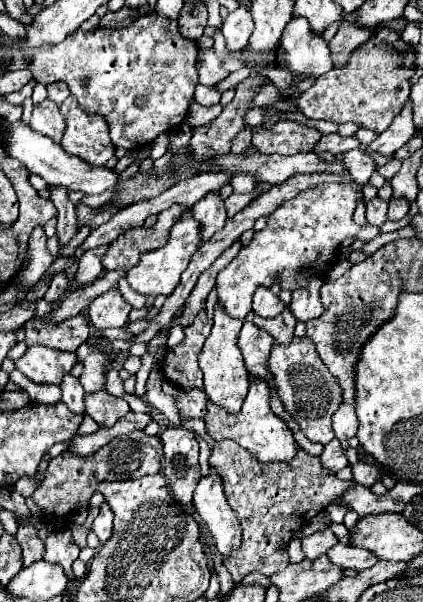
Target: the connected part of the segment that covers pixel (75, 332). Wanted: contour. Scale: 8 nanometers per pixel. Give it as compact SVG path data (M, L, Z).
M83 312L57 326L55 324L49 326L49 322L31 318L27 320L27 324L23 324L23 328L25 328L27 346L41 344L63 352L75 352L89 338L89 322Z

